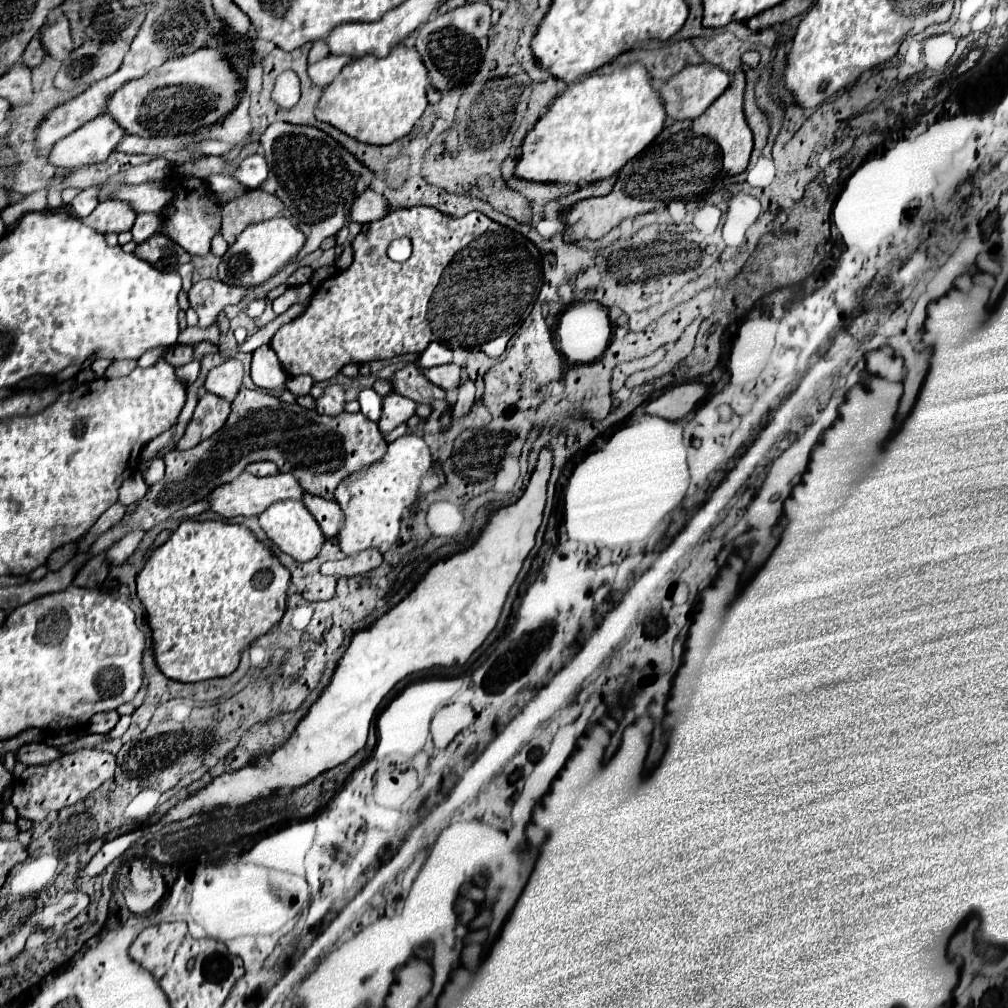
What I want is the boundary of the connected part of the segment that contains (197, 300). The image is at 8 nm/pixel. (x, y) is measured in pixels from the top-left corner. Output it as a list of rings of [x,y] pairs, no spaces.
[[[205,279],[193,283],[193,287],[187,291],[191,307],[199,315],[199,327],[211,327],[219,311],[223,311],[225,305],[239,303],[247,295],[247,287],[229,287],[221,281]]]

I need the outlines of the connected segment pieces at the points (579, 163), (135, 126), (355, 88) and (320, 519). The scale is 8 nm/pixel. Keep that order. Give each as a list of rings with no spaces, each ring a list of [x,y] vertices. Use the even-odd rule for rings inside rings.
[[[641,63],[615,69],[611,75],[591,73],[571,83],[535,123],[523,139],[521,157],[515,165],[515,177],[543,183],[595,183],[617,173],[629,159],[639,155],[663,129],[667,115],[657,91],[651,87],[651,77]]]
[[[205,47],[187,57],[173,57],[159,69],[129,81],[109,99],[103,113],[113,115],[129,135],[165,137],[195,133],[221,123],[237,109],[241,101],[237,99],[237,87],[241,87],[241,83],[237,83],[237,71],[225,63],[225,55],[217,49]]]
[[[397,45],[387,57],[365,55],[349,63],[339,77],[323,91],[315,117],[329,123],[349,137],[371,143],[389,145],[395,139],[407,135],[415,121],[423,115],[427,107],[427,69],[417,53],[405,45]]]
[[[305,493],[301,501],[311,511],[311,515],[319,523],[319,527],[321,527],[321,531],[323,531],[323,535],[327,539],[331,539],[331,537],[335,537],[339,533],[339,529],[343,525],[343,521],[341,521],[343,513],[341,513],[341,509],[339,509],[339,505],[335,501],[321,499],[321,497],[309,495],[309,493]]]

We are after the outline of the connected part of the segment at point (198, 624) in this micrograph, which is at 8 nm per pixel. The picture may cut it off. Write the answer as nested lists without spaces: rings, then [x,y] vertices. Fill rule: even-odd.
[[[181,521],[179,529],[151,553],[137,575],[137,597],[147,611],[157,667],[165,677],[185,683],[231,675],[239,665],[241,651],[283,617],[287,589],[289,571],[247,527],[225,521]]]

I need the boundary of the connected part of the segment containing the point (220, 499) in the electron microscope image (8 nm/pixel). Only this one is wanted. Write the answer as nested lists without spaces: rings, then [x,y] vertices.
[[[243,471],[237,479],[221,485],[221,487],[215,487],[209,497],[205,497],[209,501],[209,511],[225,517],[225,519],[233,519],[237,515],[243,515],[243,517],[257,517],[261,515],[271,503],[277,503],[279,499],[301,499],[303,495],[303,489],[301,485],[297,483],[297,479],[293,479],[293,475],[289,473],[277,473],[277,475],[271,475],[271,477],[255,477],[255,475],[249,475],[247,471]]]

